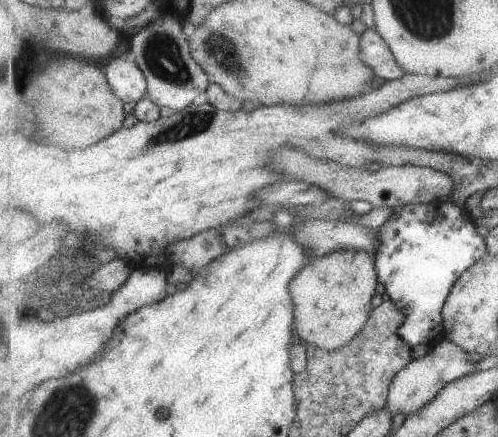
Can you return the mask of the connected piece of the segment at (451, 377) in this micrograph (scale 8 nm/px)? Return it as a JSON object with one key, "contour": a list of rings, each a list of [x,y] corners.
{"contour":[[[443,340],[439,345],[436,345],[430,352],[421,358],[414,359],[410,364],[397,374],[392,386],[390,386],[388,402],[385,404],[386,410],[390,414],[404,414],[404,417],[420,412],[424,406],[428,406],[442,388],[456,379],[460,379],[468,375],[472,371],[475,363],[467,360],[466,350],[460,348],[454,341]]]}

